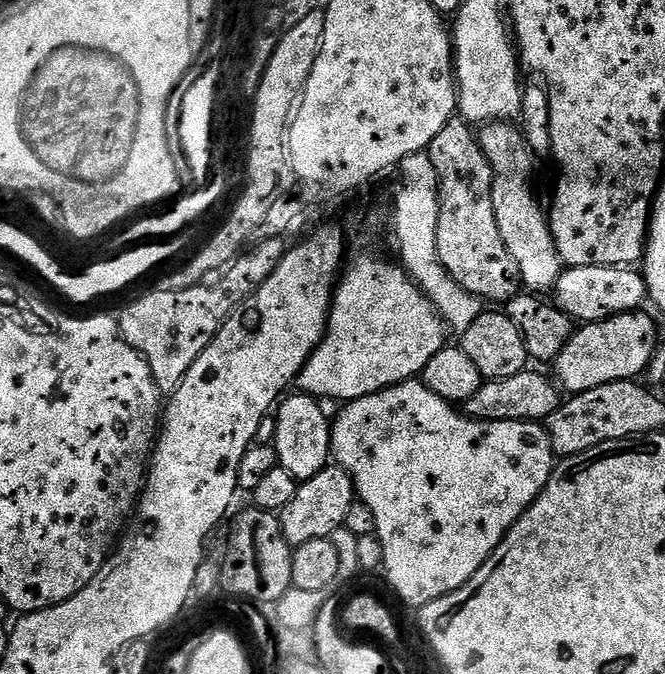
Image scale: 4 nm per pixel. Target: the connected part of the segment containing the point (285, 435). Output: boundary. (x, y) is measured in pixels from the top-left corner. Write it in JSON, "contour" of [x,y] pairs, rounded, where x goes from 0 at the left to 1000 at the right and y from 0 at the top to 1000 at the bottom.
{"contour":[[[429,586],[414,607],[415,642],[406,653],[415,666],[417,690],[436,697],[436,703],[442,703],[442,709],[450,715],[472,709],[478,697],[495,693],[499,674],[499,631],[496,619],[484,614],[484,602],[477,589],[439,586]]]}

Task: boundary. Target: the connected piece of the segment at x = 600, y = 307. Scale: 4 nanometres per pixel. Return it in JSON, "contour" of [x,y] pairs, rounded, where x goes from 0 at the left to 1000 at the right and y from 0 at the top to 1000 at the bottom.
{"contour":[[[950,395],[850,396],[833,429],[833,450],[859,475],[880,482],[932,469],[937,463],[955,463],[967,453],[962,450],[970,450],[973,436],[967,408]]]}

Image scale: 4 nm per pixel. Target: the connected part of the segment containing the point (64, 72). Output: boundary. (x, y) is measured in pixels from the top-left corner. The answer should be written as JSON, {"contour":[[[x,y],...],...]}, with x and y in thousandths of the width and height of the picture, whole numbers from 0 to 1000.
{"contour":[[[125,62],[99,68],[45,102],[41,122],[30,129],[24,190],[30,190],[36,220],[42,220],[78,261],[152,273],[186,261],[186,249],[192,249],[192,237],[198,237],[198,220],[205,220],[205,196],[211,196],[211,166],[217,159],[220,138],[212,135],[211,117],[200,108],[198,93],[174,85],[174,77],[162,76],[159,68]]]}

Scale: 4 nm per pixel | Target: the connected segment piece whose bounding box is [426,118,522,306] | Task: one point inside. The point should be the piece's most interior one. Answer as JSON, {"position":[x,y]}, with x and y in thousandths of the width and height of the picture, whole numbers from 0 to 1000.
{"position":[704,364]}

